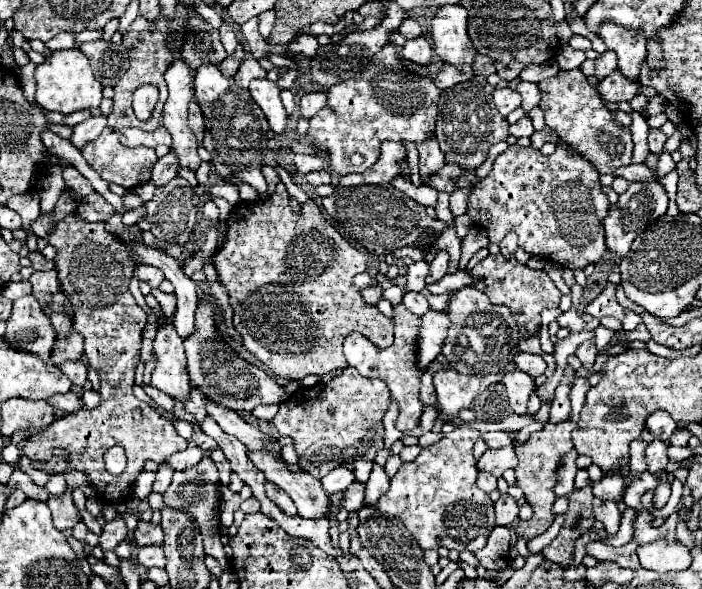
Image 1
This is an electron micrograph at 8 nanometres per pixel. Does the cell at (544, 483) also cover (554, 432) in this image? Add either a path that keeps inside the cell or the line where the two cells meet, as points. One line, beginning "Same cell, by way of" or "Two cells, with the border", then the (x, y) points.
Same cell, by way of (552, 458)

